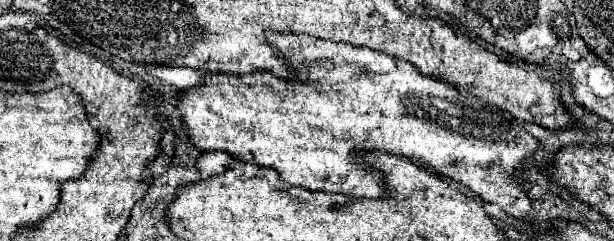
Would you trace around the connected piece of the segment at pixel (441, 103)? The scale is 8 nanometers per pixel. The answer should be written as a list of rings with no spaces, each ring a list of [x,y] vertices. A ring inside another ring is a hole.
[[[269,35],[271,45],[299,69],[299,79],[287,81],[267,71],[251,75],[207,75],[209,83],[203,83],[197,89],[187,89],[179,103],[189,137],[199,149],[229,151],[235,159],[277,169],[283,181],[309,191],[345,195],[357,191],[357,197],[371,199],[387,197],[387,185],[383,173],[375,167],[367,167],[361,155],[367,151],[401,155],[432,167],[436,173],[461,184],[472,195],[499,205],[515,219],[529,219],[533,201],[515,181],[515,173],[525,159],[539,151],[539,141],[527,131],[519,131],[521,127],[507,111],[477,101],[477,97],[463,95],[453,85],[419,73],[415,65],[369,47],[353,47],[305,35]]]

